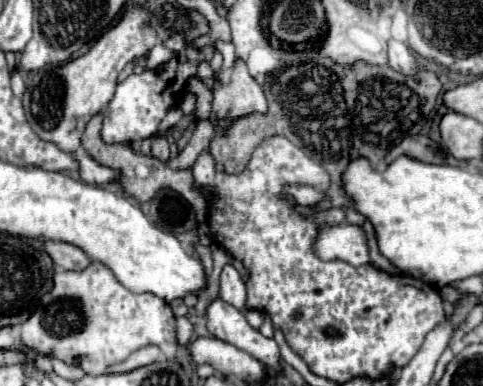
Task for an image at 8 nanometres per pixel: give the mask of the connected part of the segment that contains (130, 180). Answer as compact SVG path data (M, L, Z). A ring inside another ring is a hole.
M102 114L94 116L94 118L86 124L86 130L84 130L84 134L82 134L82 146L84 146L84 150L86 150L98 164L108 166L108 168L114 168L114 170L120 172L118 184L120 184L120 188L122 188L126 194L130 194L130 196L142 206L142 204L150 202L152 196L154 196L160 188L174 188L174 190L178 190L178 192L192 204L192 208L198 212L198 222L204 222L208 206L206 206L204 196L192 188L192 164L196 162L198 154L210 146L212 134L208 134L208 137L205 137L205 128L214 128L214 126L208 120L202 120L197 123L191 139L188 144L186 144L186 150L182 150L182 152L180 152L176 158L172 158L168 164L162 164L162 162L158 162L156 158L150 158L150 156L140 156L134 148L130 148L130 146L126 146L126 144L114 144L114 146L104 144L102 138L100 138L100 126L102 126Z

